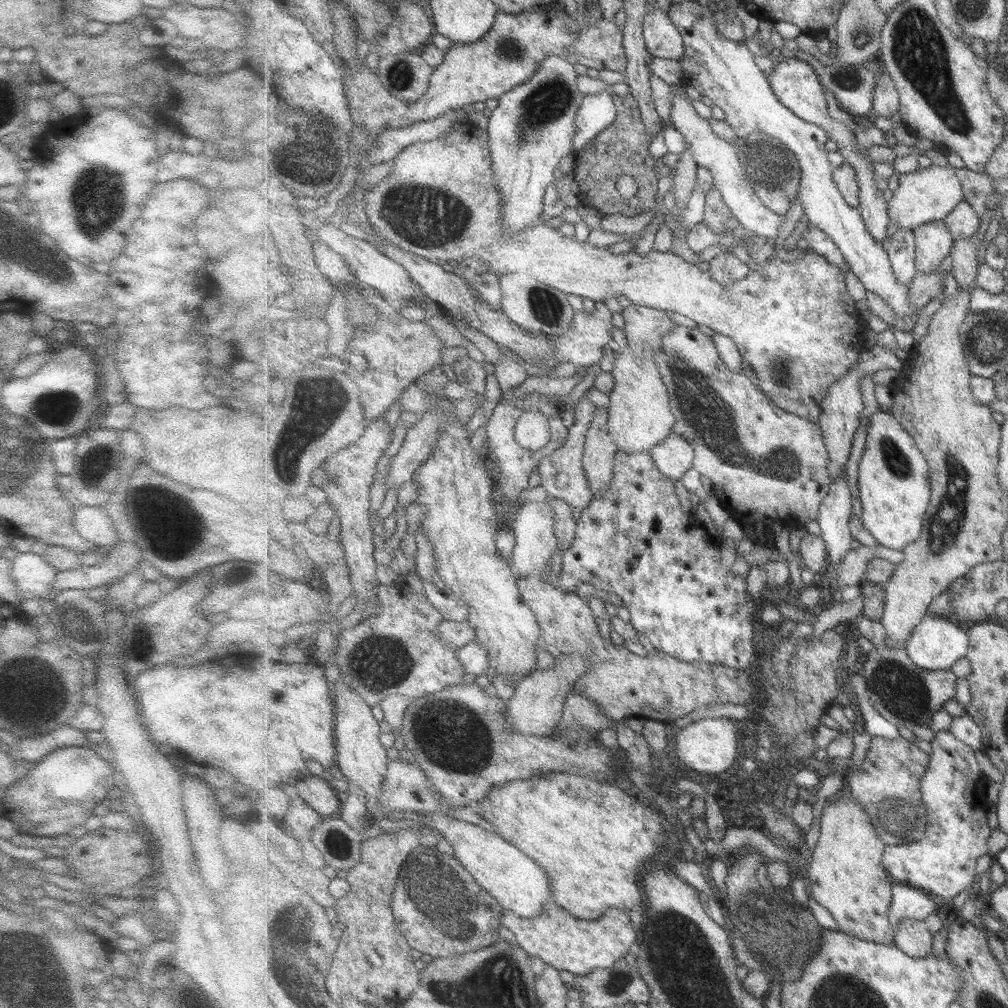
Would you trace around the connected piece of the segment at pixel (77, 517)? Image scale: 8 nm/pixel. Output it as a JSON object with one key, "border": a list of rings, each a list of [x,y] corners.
{"border":[[[75,506],[72,525],[81,538],[103,548],[111,548],[119,540],[104,506]]]}

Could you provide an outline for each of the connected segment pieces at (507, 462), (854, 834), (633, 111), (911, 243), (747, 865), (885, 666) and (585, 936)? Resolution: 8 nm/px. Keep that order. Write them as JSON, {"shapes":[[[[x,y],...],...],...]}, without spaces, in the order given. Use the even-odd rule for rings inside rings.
{"shapes":[[[[531,393],[523,399],[504,400],[495,407],[485,427],[487,441],[489,441],[492,451],[495,453],[495,458],[498,460],[497,466],[502,470],[501,475],[497,478],[497,489],[503,494],[505,504],[513,504],[515,500],[525,497],[524,494],[531,489],[531,474],[534,473],[535,470],[538,470],[540,462],[566,443],[569,431],[568,427],[563,424],[561,413],[561,408],[553,404],[546,395],[540,395],[539,393]],[[531,407],[540,408],[547,415],[551,427],[551,440],[549,444],[537,452],[523,448],[517,442],[515,436],[517,421],[520,419],[520,416]]],[[[848,792],[837,799],[828,798],[827,803],[824,804],[817,845],[813,852],[807,853],[806,874],[808,875],[811,898],[831,912],[832,917],[840,926],[839,931],[866,939],[869,942],[895,946],[895,929],[891,924],[889,912],[896,882],[882,863],[888,844],[879,836],[864,804],[863,806],[859,805],[854,796]]],[[[630,92],[626,95],[613,95],[618,115],[615,122],[591,141],[579,154],[573,175],[581,186],[582,204],[599,210],[604,215],[648,213],[655,207],[657,196],[657,180],[659,176],[653,171],[655,159],[649,153],[651,141],[649,126],[642,119],[638,99]],[[623,174],[629,175],[638,186],[638,193],[633,199],[623,199],[617,192],[617,180]]],[[[900,229],[885,246],[894,264],[899,283],[910,286],[918,272],[916,270],[916,235],[908,229]]],[[[754,849],[746,851],[742,860],[730,866],[729,876],[718,894],[738,963],[749,971],[766,972],[776,984],[797,982],[813,954],[819,953],[824,928],[808,906],[799,905],[789,896],[788,889],[777,889],[758,878],[765,859]]],[[[864,615],[855,618],[850,625],[851,634],[863,635],[874,644],[874,652],[866,654],[859,662],[860,672],[867,680],[869,699],[873,707],[885,716],[889,722],[899,728],[915,732],[917,728],[928,727],[934,715],[944,709],[944,704],[954,700],[957,694],[957,676],[949,670],[921,670],[906,652],[891,652],[886,644],[886,628],[875,620]]],[[[552,900],[545,906],[545,912],[542,916],[535,918],[523,918],[511,911],[505,911],[502,914],[502,925],[515,933],[520,948],[527,952],[529,957],[539,958],[548,966],[554,966],[559,970],[566,970],[573,975],[585,976],[593,973],[595,969],[611,968],[617,962],[621,962],[625,955],[635,951],[635,940],[637,940],[637,928],[629,920],[628,911],[609,910],[602,917],[595,920],[583,920],[577,918],[570,911],[565,910],[562,906],[555,904]]]]}

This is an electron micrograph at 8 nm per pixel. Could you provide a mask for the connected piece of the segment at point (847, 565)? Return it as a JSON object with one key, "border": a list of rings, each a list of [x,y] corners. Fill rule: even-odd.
{"border":[[[862,544],[855,549],[852,548],[834,569],[836,583],[832,588],[837,588],[839,592],[844,586],[861,584],[868,567],[868,561],[875,557],[889,560],[889,562],[898,565],[905,560],[905,553],[881,544],[879,544],[879,548],[869,548]]]}

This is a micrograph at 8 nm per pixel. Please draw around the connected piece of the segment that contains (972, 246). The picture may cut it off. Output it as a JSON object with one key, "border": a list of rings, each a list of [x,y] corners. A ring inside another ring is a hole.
{"border":[[[959,238],[950,252],[952,270],[950,273],[959,286],[977,285],[977,276],[979,270],[978,262],[979,245],[972,242],[971,239]]]}

